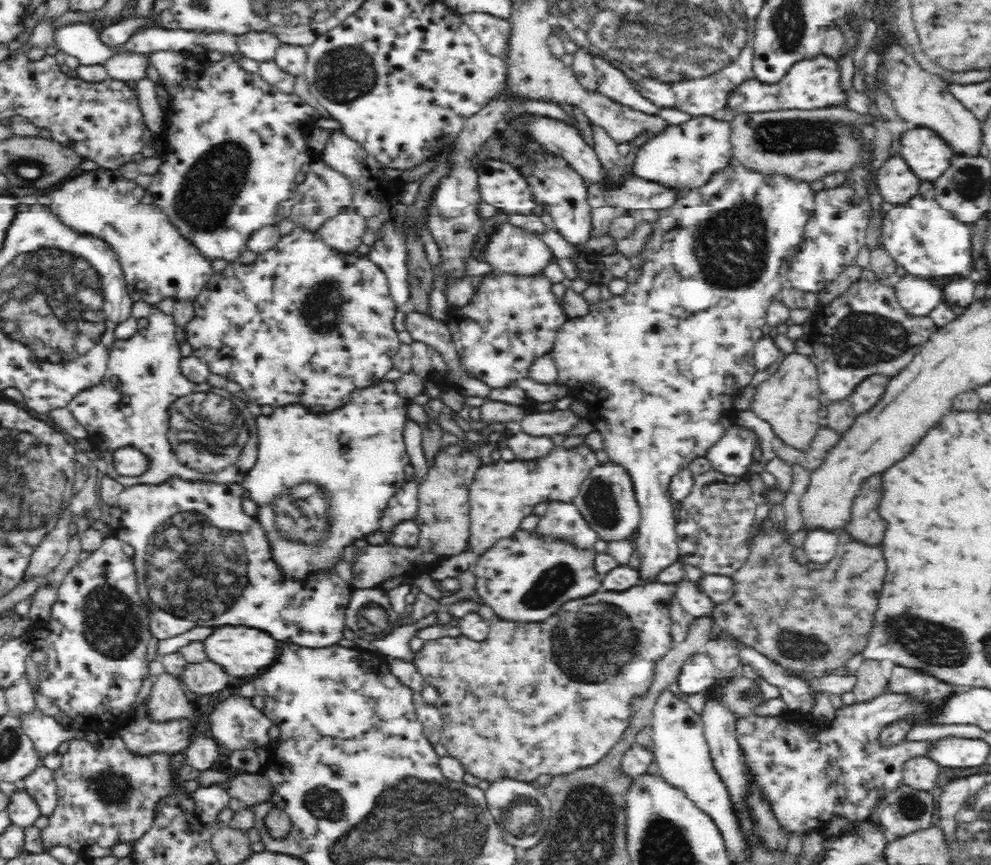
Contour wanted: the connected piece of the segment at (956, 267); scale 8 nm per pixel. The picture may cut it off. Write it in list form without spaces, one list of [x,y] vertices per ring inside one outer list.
[[[923,181],[917,196],[885,212],[882,244],[885,252],[912,275],[968,277],[973,269],[970,226],[957,220],[935,200],[932,181]]]

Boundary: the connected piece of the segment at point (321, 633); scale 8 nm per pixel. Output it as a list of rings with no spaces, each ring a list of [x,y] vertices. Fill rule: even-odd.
[[[174,478],[162,484],[126,487],[118,502],[111,507],[110,520],[105,526],[111,529],[110,536],[135,549],[133,563],[138,574],[138,592],[149,609],[152,636],[166,640],[190,630],[194,625],[244,624],[266,630],[276,640],[294,642],[306,648],[338,644],[344,634],[345,610],[354,587],[336,572],[316,578],[312,576],[306,584],[308,588],[286,580],[270,558],[270,548],[260,524],[242,512],[242,492],[240,484],[224,486]]]

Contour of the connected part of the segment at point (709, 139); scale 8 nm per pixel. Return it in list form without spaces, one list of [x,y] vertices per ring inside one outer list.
[[[712,116],[692,117],[680,125],[666,125],[637,148],[633,173],[674,193],[686,194],[709,184],[717,172],[735,163],[731,145],[730,122]]]

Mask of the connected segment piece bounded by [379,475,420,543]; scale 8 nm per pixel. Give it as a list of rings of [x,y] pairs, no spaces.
[[[416,475],[411,480],[401,485],[398,492],[389,500],[388,506],[382,515],[380,532],[384,534],[386,542],[390,541],[392,530],[404,520],[414,521],[418,516],[419,503],[419,484],[416,484]]]

